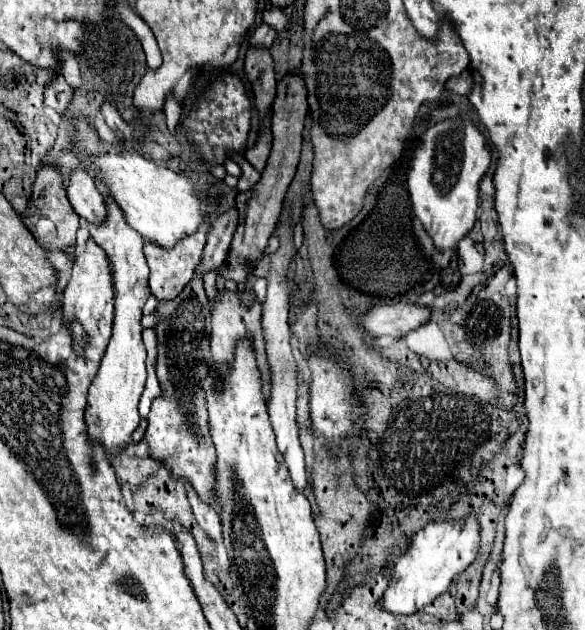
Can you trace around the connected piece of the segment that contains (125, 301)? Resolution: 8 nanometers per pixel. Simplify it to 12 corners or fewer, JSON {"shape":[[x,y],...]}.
{"shape":[[104,190],[88,223],[114,273],[114,327],[88,391],[92,445],[132,441],[146,383],[144,237]]}

